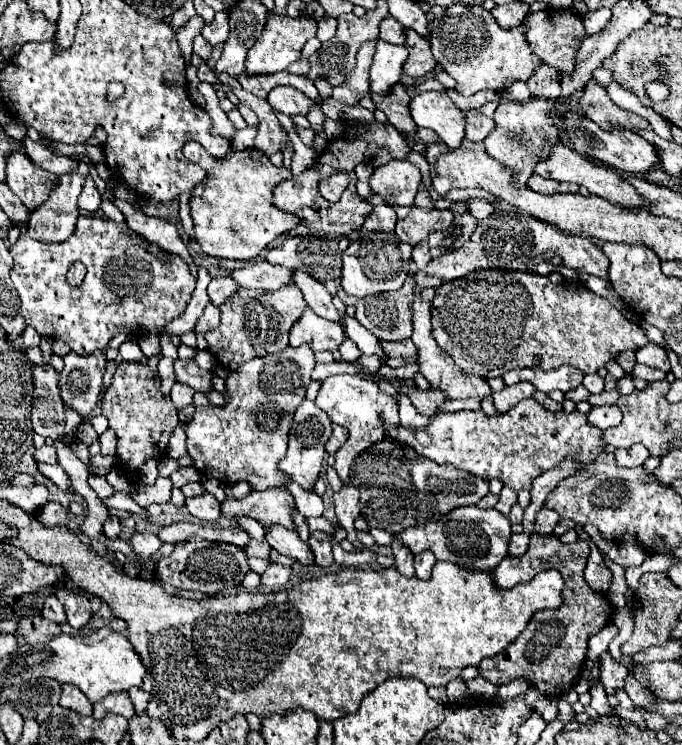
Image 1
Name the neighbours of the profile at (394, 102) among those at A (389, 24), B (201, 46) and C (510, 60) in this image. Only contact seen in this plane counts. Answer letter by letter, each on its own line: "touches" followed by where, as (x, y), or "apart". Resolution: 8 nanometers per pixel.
A: apart
B: apart
C: apart

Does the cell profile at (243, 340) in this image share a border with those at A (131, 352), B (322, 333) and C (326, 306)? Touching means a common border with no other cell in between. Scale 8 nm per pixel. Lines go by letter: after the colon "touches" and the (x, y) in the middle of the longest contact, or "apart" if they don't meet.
A: apart
B: touches (292, 326)
C: touches (301, 292)

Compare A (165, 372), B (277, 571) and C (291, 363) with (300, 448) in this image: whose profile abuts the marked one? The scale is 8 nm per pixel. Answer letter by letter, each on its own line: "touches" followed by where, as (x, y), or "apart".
A: apart
B: apart
C: touches (287, 441)

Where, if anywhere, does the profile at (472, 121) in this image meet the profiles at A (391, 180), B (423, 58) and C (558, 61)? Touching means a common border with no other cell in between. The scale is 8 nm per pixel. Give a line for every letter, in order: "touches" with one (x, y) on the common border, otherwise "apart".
A: apart
B: apart
C: apart

